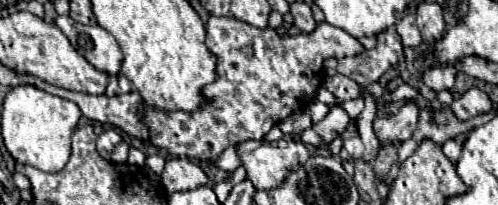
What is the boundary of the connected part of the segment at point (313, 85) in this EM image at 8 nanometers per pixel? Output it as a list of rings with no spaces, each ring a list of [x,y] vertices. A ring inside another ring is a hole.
[[[210,16],[206,24],[206,44],[218,56],[218,80],[204,88],[208,102],[198,112],[162,112],[144,106],[144,120],[150,128],[150,144],[164,148],[172,156],[188,156],[196,160],[216,160],[230,144],[240,144],[246,140],[262,140],[270,128],[292,112],[306,108],[314,100],[316,88],[322,84],[322,62],[326,58],[344,58],[364,52],[364,46],[354,36],[346,34],[340,28],[334,28],[326,22],[318,24],[312,34],[298,36],[278,36],[272,28],[260,30],[248,26],[246,22],[234,18],[216,18]]]

